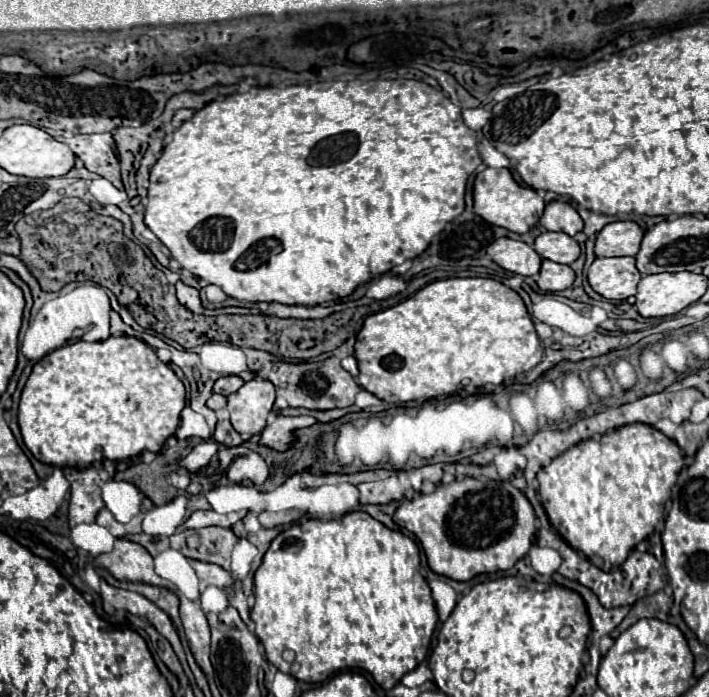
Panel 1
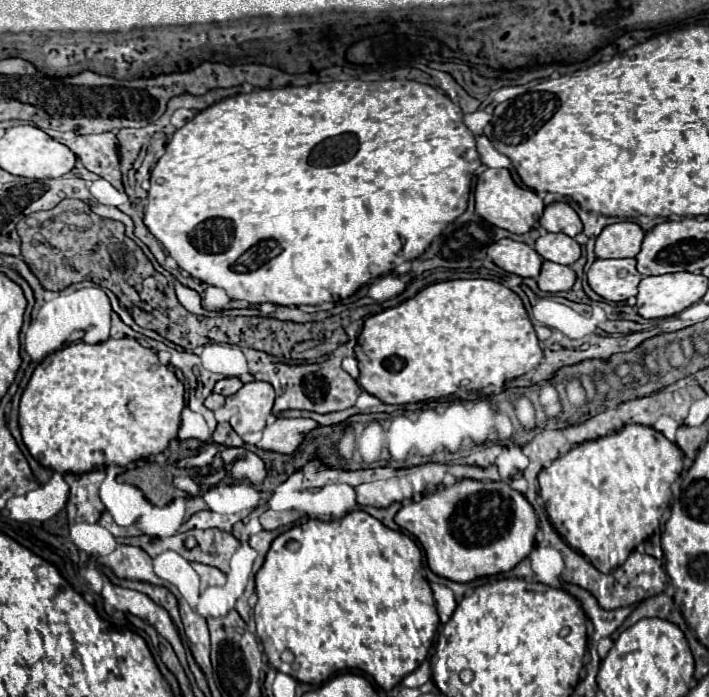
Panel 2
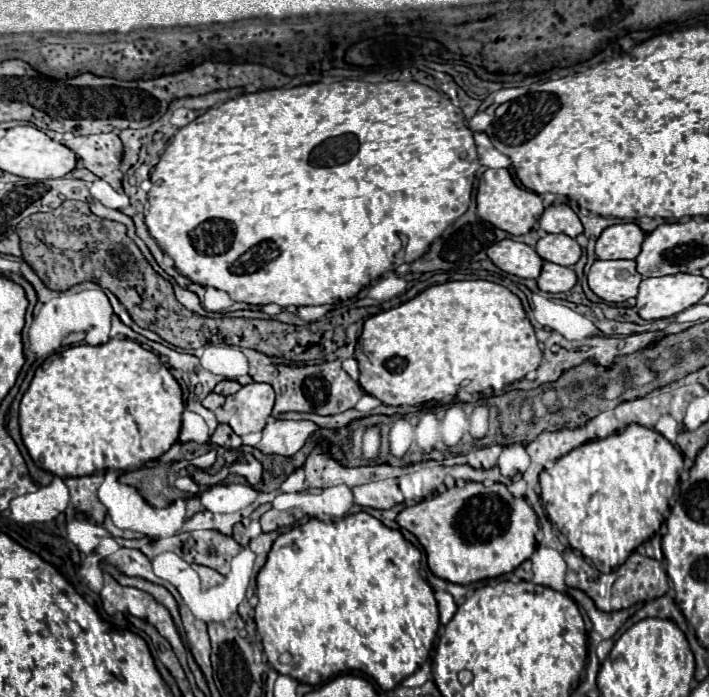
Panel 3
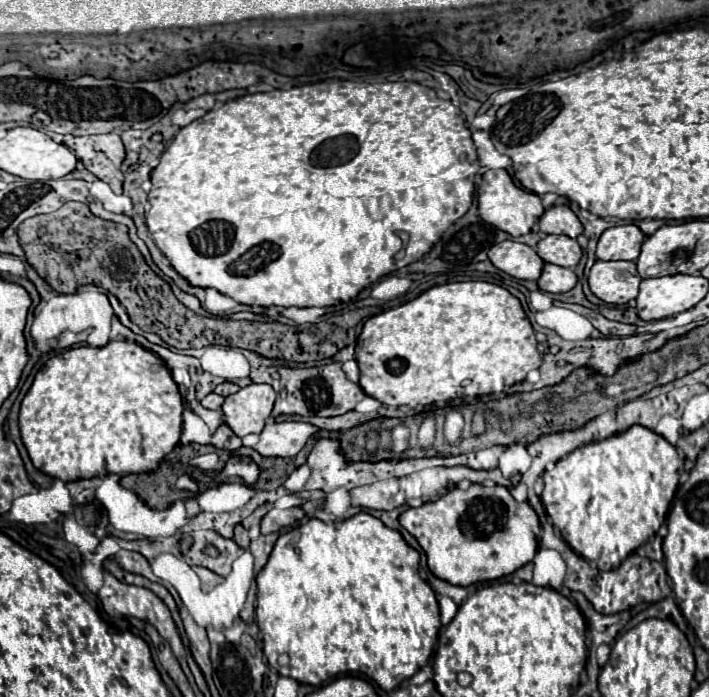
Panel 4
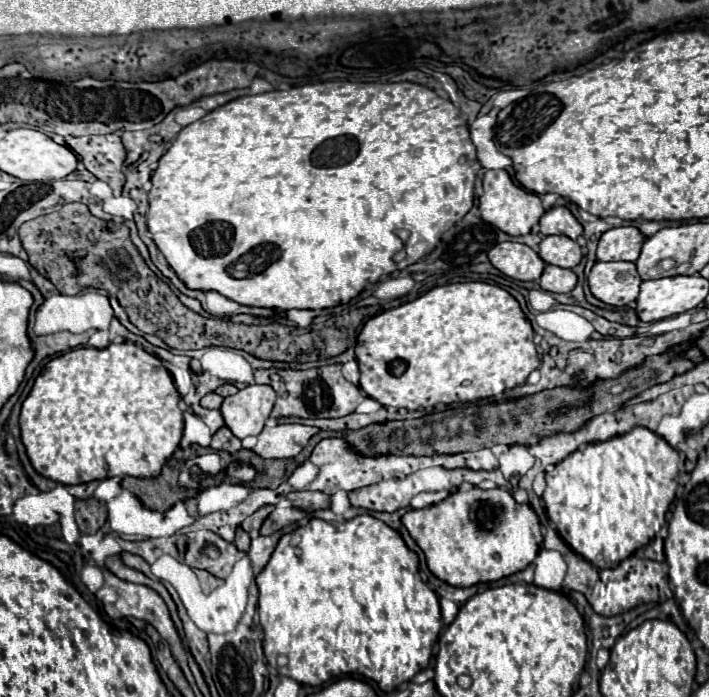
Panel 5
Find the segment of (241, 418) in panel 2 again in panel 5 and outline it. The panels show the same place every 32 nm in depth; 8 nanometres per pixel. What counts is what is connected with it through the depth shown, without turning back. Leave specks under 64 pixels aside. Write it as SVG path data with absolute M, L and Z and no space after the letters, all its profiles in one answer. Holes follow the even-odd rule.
M254 384L238 390L234 396L224 398L220 412L236 438L258 436L272 412L274 400L276 392L270 386Z

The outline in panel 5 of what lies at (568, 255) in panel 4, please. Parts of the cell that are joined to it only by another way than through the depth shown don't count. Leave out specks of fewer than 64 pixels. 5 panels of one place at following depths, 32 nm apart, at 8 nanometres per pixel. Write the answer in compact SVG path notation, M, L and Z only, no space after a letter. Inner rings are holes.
M546 236L540 242L538 254L546 264L560 268L574 268L582 260L580 246L568 236Z

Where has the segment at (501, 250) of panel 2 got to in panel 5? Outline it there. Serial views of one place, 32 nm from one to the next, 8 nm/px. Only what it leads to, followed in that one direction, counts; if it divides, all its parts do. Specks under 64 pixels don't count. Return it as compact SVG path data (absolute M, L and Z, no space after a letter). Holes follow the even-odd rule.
M518 242L496 244L488 252L488 258L492 266L498 268L502 274L522 282L538 280L546 268L544 260L532 248Z

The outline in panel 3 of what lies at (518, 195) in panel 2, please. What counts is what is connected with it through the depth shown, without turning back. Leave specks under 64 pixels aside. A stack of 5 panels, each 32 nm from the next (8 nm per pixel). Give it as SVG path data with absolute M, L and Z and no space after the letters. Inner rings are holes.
M486 170L482 174L478 192L476 192L476 208L478 208L478 216L482 220L490 222L492 226L496 226L512 236L528 234L544 212L542 198L536 192L516 186L508 170Z

